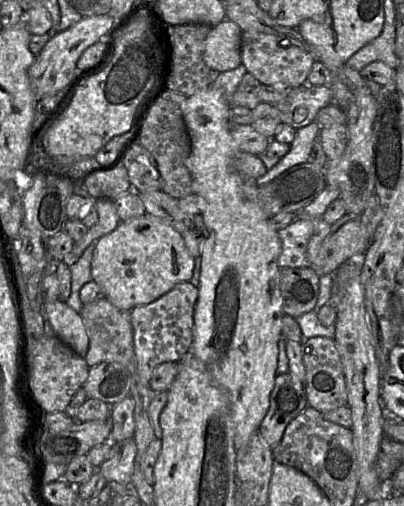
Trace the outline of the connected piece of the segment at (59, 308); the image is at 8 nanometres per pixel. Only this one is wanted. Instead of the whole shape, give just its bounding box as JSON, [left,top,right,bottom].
[43,300,89,357]

